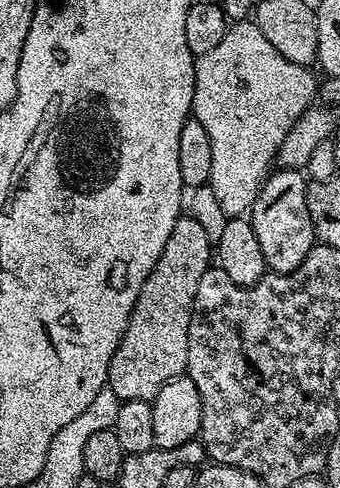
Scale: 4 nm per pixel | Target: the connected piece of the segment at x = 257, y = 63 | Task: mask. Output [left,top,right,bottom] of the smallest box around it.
[192,19,319,218]

